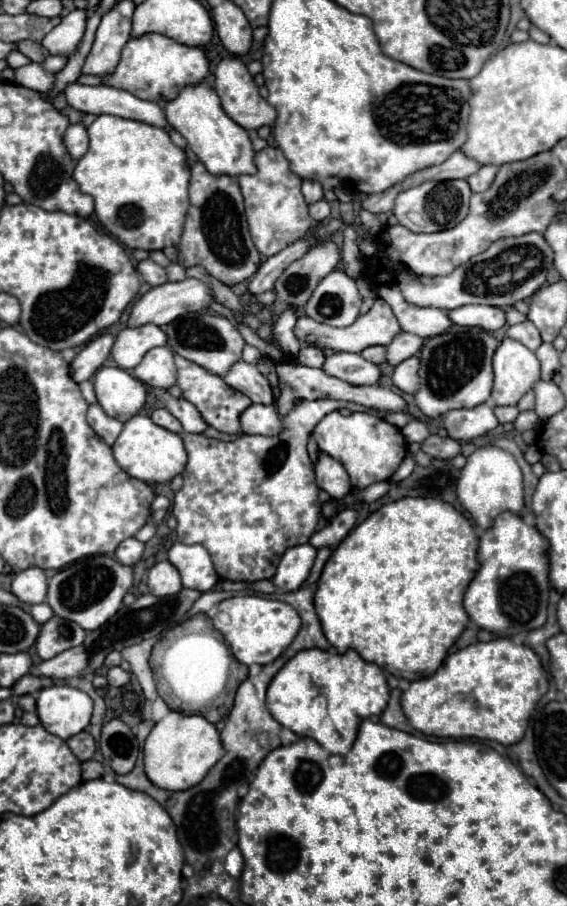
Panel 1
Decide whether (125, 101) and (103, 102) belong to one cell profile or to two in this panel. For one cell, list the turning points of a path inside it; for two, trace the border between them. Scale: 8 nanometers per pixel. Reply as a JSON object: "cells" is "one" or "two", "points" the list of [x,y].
{"cells":"one","points":[[114,99]]}

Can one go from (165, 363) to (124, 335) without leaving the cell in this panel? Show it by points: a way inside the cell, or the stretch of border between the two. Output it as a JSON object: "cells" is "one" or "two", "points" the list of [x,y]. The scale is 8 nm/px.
{"cells":"two","points":[[131,372],[141,363],[141,360],[143,360],[145,354],[147,354],[149,350],[167,345]]}

